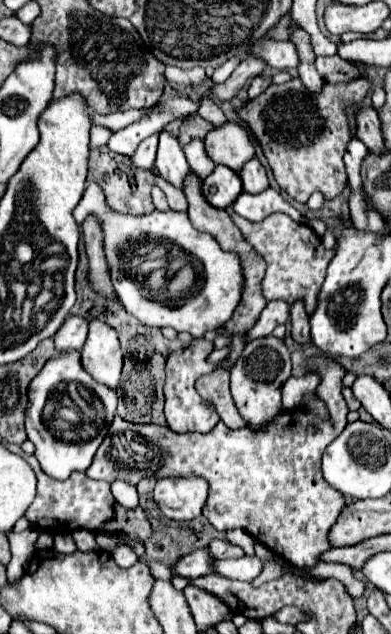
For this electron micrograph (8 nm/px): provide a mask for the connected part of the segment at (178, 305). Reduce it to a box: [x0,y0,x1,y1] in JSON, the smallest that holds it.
[73,184,245,338]

